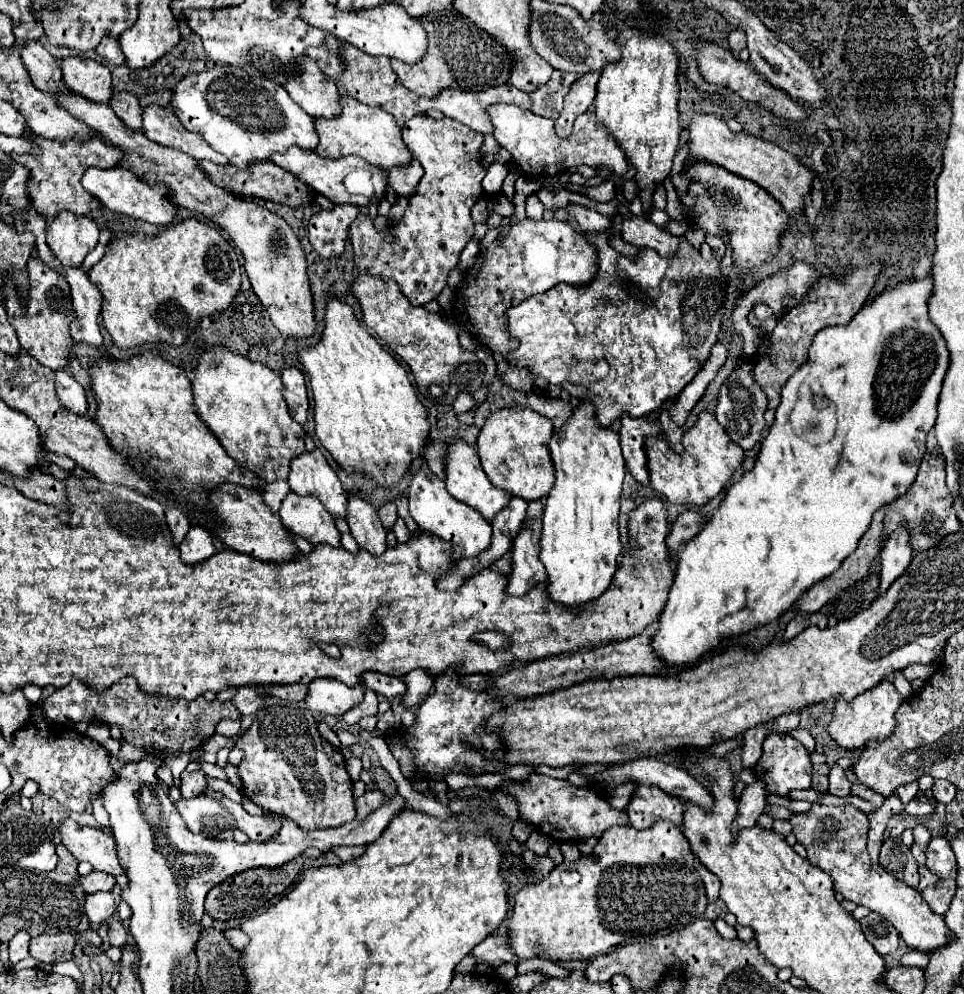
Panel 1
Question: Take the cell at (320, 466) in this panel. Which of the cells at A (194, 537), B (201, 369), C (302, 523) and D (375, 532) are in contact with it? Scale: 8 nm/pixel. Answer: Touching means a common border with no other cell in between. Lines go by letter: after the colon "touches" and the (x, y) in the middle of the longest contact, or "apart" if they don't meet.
A: apart
B: touches (290, 464)
C: touches (316, 499)
D: touches (347, 507)

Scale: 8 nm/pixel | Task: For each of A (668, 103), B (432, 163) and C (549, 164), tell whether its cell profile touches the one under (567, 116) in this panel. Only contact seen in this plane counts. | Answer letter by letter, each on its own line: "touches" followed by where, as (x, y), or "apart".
A: touches (596, 87)
B: apart
C: touches (572, 127)

